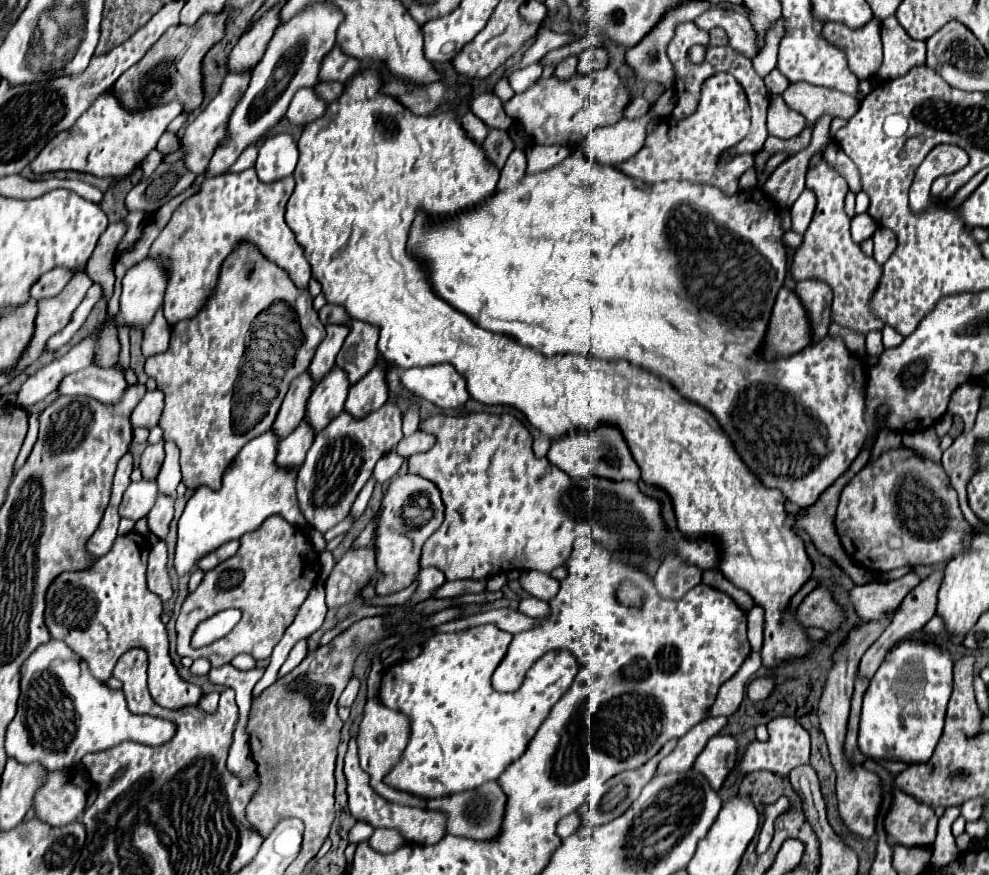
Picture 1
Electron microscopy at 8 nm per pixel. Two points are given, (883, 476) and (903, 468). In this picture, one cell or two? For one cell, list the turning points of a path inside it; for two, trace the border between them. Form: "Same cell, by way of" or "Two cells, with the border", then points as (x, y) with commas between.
Same cell, by way of (893, 474)

